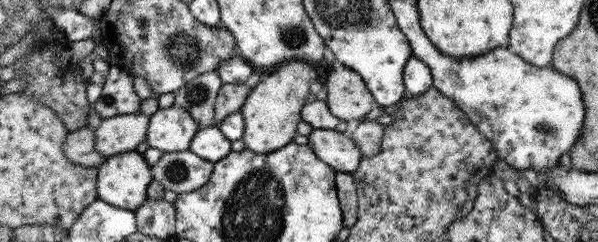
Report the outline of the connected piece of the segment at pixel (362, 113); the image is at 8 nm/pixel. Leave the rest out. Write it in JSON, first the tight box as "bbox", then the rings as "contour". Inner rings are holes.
{"bbox":[327,69,373,122],"contour":[[[352,69],[332,71],[327,78],[329,109],[341,121],[361,122],[373,110],[373,97],[364,78]]]}

